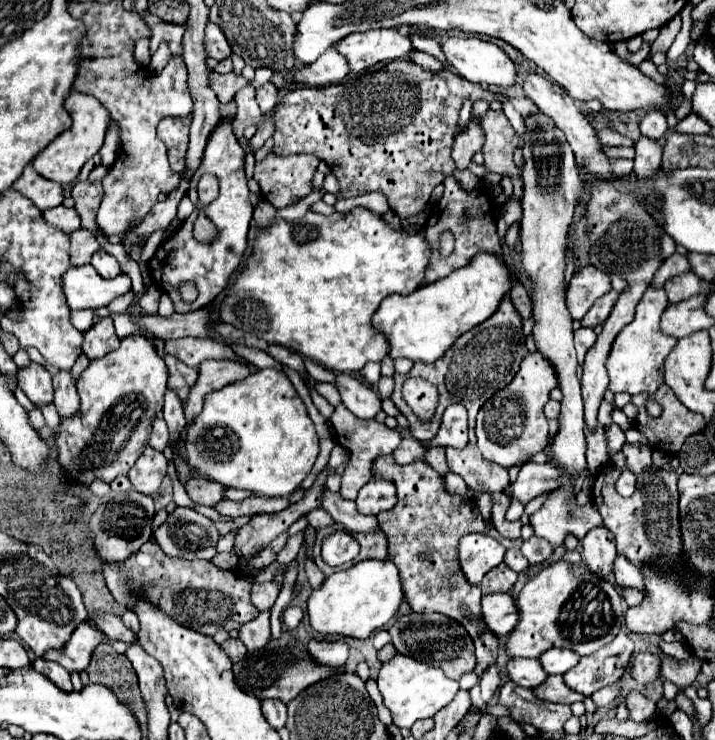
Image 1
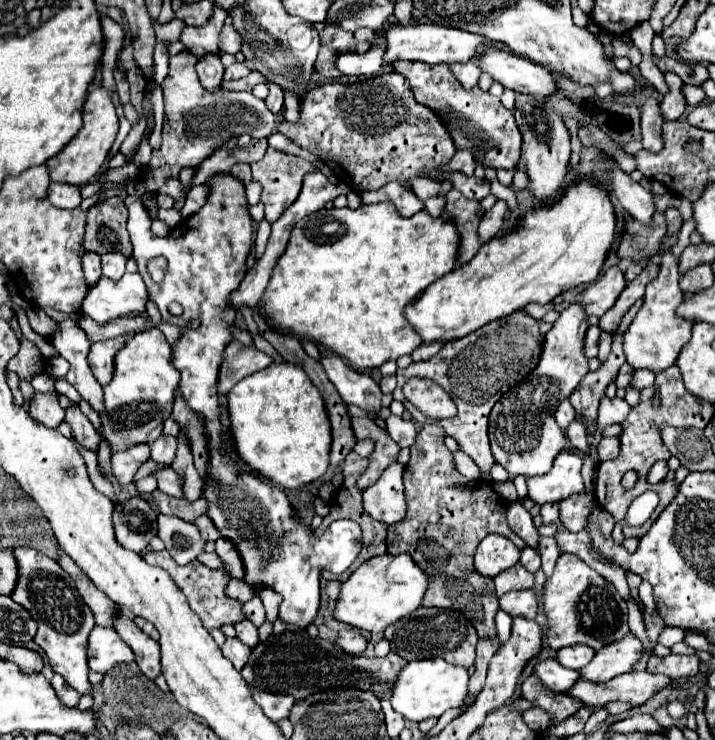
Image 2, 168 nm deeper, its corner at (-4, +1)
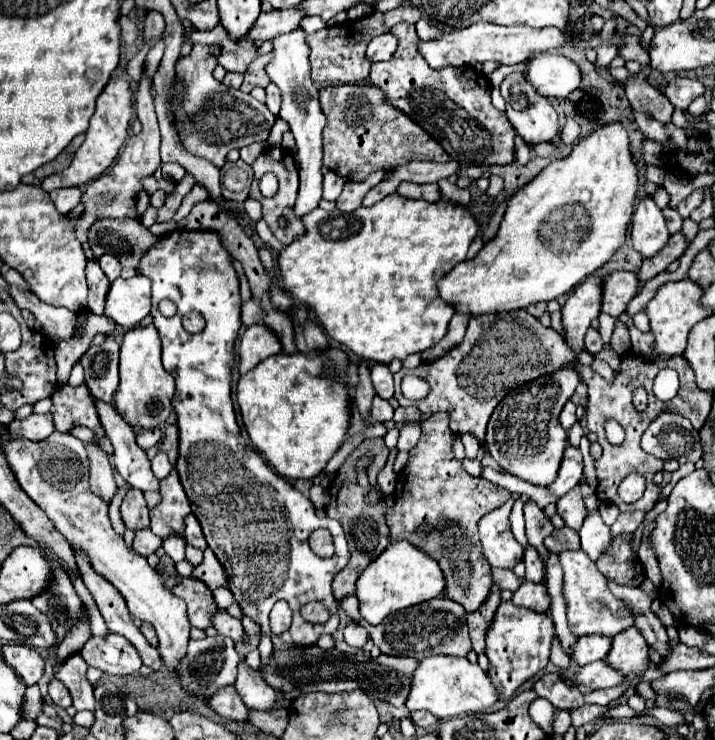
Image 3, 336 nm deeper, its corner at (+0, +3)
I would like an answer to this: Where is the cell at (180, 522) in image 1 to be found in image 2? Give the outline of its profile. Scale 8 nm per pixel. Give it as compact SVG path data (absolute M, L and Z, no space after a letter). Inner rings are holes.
M159 514L157 536L163 540L165 550L177 564L187 564L203 554L205 540L193 522L185 522L177 516Z

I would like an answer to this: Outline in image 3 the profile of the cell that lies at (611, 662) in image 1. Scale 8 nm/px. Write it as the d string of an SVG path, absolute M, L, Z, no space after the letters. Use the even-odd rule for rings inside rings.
M627 628L613 638L613 648L605 660L621 672L643 674L649 668L649 644L643 640L639 628Z

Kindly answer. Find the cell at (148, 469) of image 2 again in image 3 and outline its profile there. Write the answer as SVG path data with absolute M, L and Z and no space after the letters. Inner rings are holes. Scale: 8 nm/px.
M127 484L125 487L118 488L109 507L110 521L114 527L114 530L121 536L124 536L125 526L120 514L120 505L129 489L131 489L131 486L129 484Z

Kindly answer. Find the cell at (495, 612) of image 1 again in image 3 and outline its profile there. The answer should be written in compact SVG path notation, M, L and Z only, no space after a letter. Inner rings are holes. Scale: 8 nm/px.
M523 582L515 594L513 594L513 604L517 606L525 606L531 608L535 612L547 612L551 606L551 598L547 594L545 584L535 584L535 582Z

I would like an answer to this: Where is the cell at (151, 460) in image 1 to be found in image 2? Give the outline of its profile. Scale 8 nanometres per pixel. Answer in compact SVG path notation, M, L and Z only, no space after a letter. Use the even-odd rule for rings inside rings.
M145 476L145 478L137 480L135 486L137 486L137 492L139 492L141 496L151 496L151 494L157 490L157 486L155 486L155 478L151 478L151 476Z

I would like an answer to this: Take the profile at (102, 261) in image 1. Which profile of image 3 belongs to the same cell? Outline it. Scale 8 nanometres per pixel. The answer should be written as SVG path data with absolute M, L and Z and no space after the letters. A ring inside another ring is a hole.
M111 254L101 256L101 258L99 258L99 264L101 264L101 270L107 274L109 280L119 278L119 274L121 274L121 264L119 264L119 260L117 260L115 256L111 256Z

